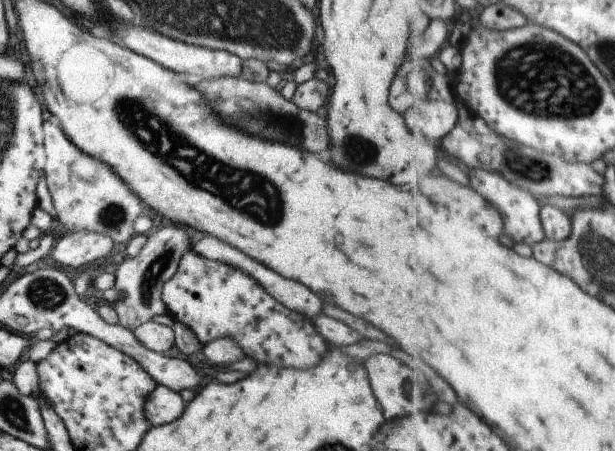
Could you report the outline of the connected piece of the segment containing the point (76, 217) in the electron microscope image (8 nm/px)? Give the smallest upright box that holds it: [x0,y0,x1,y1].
[42,121,144,243]

